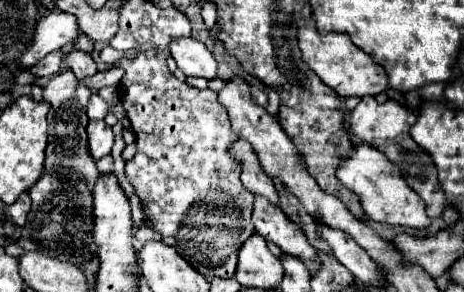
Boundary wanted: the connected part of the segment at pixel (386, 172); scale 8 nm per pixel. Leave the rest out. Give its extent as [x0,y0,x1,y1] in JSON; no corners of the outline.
[337,146,429,228]

